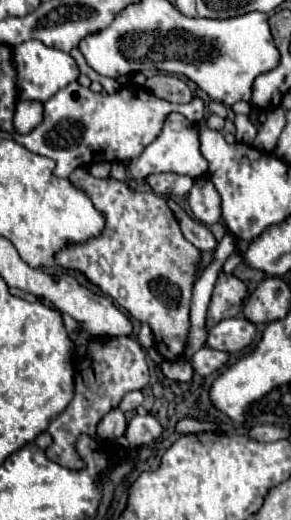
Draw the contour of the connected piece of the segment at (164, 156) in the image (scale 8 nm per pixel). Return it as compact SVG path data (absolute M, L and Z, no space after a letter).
M169 114L165 124L163 124L161 136L153 144L149 144L139 158L131 160L127 164L127 168L133 176L133 180L145 180L151 174L163 174L163 172L173 172L173 174L191 176L191 178L203 176L207 172L207 160L199 152L199 128L197 128L197 124L189 122L181 114Z

